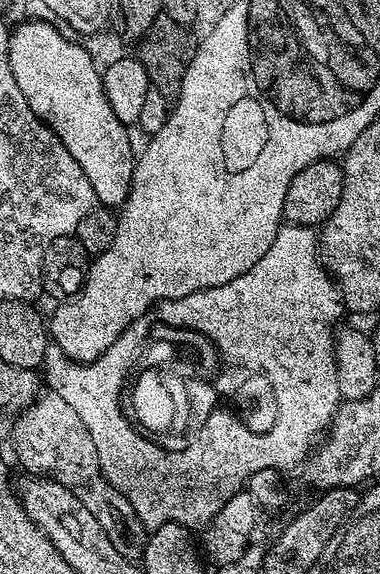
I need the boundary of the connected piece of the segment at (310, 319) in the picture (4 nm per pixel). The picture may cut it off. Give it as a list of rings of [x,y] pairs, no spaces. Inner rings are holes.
[[[289,224],[278,227],[272,248],[268,248],[268,252],[264,252],[264,256],[260,256],[260,260],[256,260],[256,264],[252,264],[252,268],[248,268],[244,276],[236,276],[236,280],[228,280],[228,284],[220,284],[216,288],[197,290],[183,298],[168,298],[159,302],[158,306],[164,320],[180,324],[172,326],[166,334],[188,332],[198,336],[212,336],[210,342],[214,344],[216,360],[229,362],[230,366],[242,366],[242,370],[256,370],[257,367],[259,371],[267,370],[274,374],[274,394],[278,397],[276,405],[281,408],[282,414],[272,414],[271,434],[254,434],[254,426],[244,404],[244,392],[255,382],[256,372],[240,372],[240,378],[234,384],[212,386],[212,396],[220,414],[200,414],[198,418],[188,419],[192,426],[206,426],[202,434],[183,432],[179,442],[179,439],[173,438],[172,432],[163,432],[160,436],[156,434],[154,439],[152,434],[132,434],[128,430],[114,402],[118,394],[118,382],[122,380],[128,366],[132,368],[132,372],[144,372],[144,360],[136,356],[140,352],[148,320],[152,313],[156,314],[156,306],[150,307],[148,312],[144,312],[144,316],[135,320],[115,340],[112,348],[108,348],[108,352],[104,352],[94,362],[73,362],[58,346],[47,345],[44,382],[45,385],[46,382],[50,385],[47,387],[53,393],[60,396],[60,400],[65,400],[76,411],[76,416],[80,416],[84,428],[88,428],[88,436],[92,436],[92,444],[96,444],[96,456],[102,475],[129,500],[134,515],[143,527],[155,528],[166,522],[179,522],[189,528],[202,528],[216,516],[216,512],[220,512],[220,508],[224,508],[233,494],[239,493],[240,488],[249,483],[254,473],[277,467],[278,446],[286,446],[290,453],[283,456],[284,465],[290,466],[298,461],[301,463],[334,421],[334,415],[338,413],[343,401],[340,384],[336,380],[334,332],[339,321],[337,318],[344,314],[344,306],[336,300],[335,283],[328,280],[328,271],[320,257],[319,235],[311,227]],[[273,342],[294,342],[295,358],[290,354],[277,354],[270,350]]]

